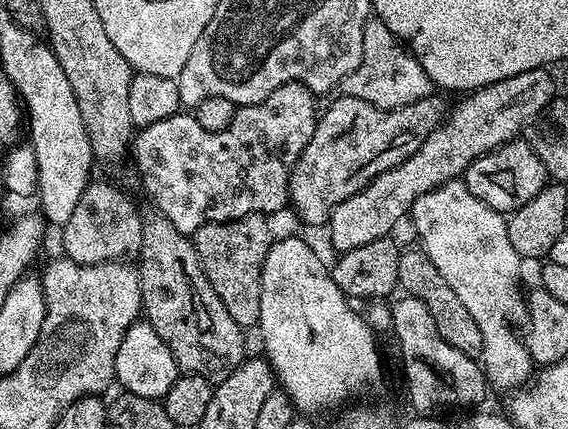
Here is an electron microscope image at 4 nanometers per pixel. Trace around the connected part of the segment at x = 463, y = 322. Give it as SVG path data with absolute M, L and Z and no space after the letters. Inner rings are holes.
M421 248L403 249L399 253L398 264L401 289L407 295L419 298L428 306L429 312L432 312L432 317L436 320L436 327L439 329L441 338L452 348L456 348L464 354L481 355L482 337L480 328L476 328L476 320L472 320L472 316L468 312L468 308L464 308L460 296L456 296L456 292L452 292L448 280L444 280L444 276L440 276L440 272L436 270L436 264L426 255L425 250Z

